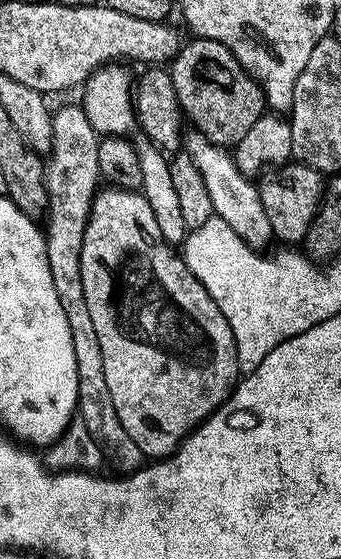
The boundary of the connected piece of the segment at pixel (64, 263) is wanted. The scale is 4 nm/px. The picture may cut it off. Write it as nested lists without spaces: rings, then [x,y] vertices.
[[[83,106],[64,107],[53,114],[50,158],[52,160],[47,160],[44,173],[44,185],[48,191],[47,259],[54,277],[54,289],[58,289],[62,309],[66,309],[66,321],[70,321],[68,332],[70,337],[74,337],[74,357],[78,361],[80,378],[78,411],[83,422],[91,425],[92,438],[101,448],[112,454],[112,459],[118,466],[125,467],[125,472],[131,473],[141,466],[142,452],[118,421],[114,401],[106,389],[106,377],[102,369],[102,345],[98,345],[98,333],[94,333],[94,321],[90,321],[84,284],[80,281],[80,246],[84,244],[84,224],[88,222],[88,213],[97,190],[96,179],[98,180],[100,175],[98,132],[90,125]]]

